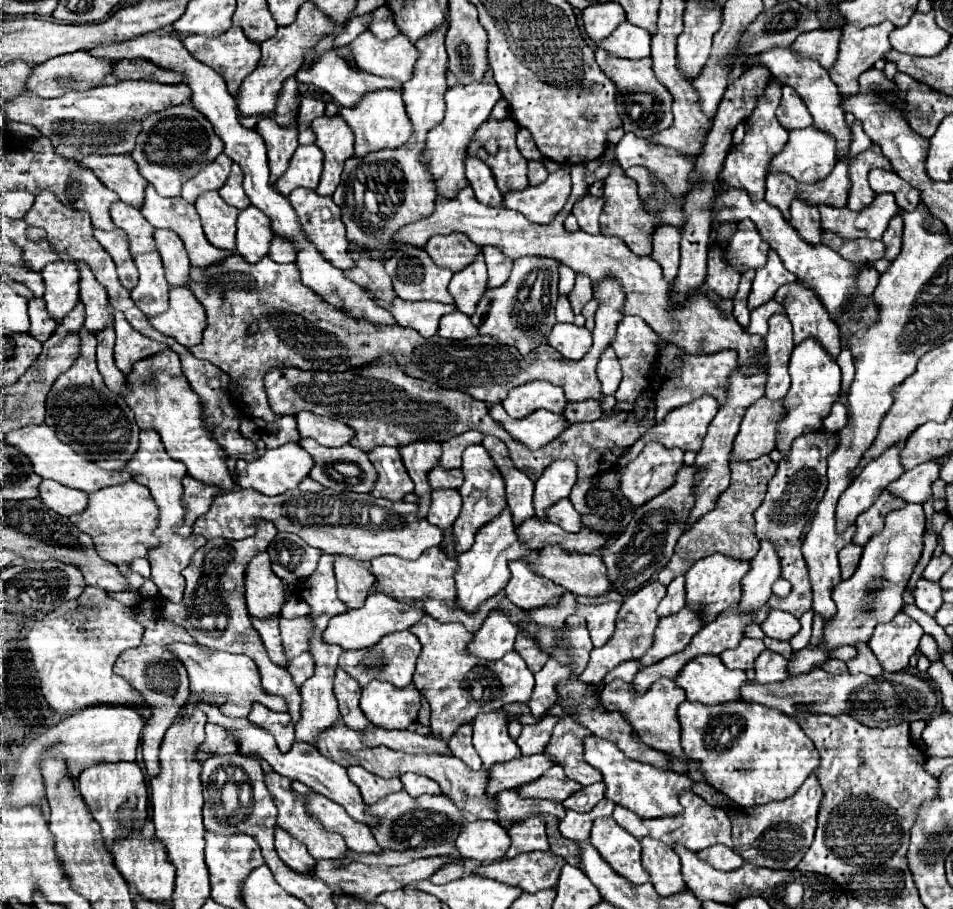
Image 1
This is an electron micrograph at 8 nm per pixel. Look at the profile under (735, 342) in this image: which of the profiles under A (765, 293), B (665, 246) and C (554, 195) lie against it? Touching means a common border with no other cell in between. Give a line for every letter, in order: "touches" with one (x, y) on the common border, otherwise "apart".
A: apart
B: touches (661, 269)
C: touches (553, 217)

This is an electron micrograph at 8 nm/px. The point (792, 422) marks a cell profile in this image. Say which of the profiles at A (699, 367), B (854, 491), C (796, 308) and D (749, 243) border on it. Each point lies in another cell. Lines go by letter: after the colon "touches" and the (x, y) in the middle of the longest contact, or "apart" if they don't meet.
A: apart
B: apart
C: touches (820, 345)
D: apart

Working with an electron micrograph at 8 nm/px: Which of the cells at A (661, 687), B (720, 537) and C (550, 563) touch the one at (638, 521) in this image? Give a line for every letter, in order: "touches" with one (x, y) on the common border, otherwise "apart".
A: apart
B: touches (673, 551)
C: touches (607, 573)

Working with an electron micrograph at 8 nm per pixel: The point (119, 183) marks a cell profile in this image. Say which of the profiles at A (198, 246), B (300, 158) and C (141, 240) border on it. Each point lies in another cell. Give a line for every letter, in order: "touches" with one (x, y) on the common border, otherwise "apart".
A: touches (144, 196)
B: apart
C: touches (129, 205)

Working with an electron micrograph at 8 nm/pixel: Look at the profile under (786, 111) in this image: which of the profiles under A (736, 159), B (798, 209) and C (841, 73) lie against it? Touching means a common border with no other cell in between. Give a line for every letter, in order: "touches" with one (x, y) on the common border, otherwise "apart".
A: touches (776, 110)
B: apart
C: apart

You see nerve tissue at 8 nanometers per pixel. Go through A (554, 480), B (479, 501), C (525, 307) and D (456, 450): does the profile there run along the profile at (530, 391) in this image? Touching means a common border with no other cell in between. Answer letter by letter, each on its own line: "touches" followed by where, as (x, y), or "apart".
A: apart
B: apart
C: apart
D: apart

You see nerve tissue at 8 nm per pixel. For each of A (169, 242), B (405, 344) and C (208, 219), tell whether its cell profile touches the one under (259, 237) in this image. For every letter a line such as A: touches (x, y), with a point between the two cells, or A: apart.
A: apart
B: touches (248, 261)
C: touches (235, 231)

